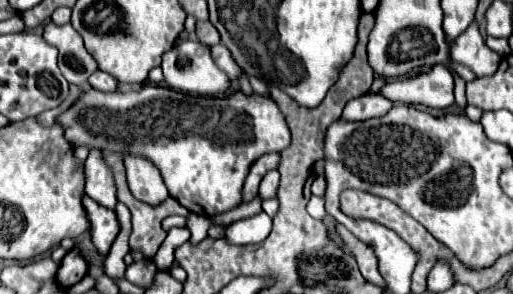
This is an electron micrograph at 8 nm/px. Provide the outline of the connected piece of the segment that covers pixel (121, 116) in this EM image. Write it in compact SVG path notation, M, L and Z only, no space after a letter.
M148 84L140 92L100 92L90 88L56 120L64 124L66 138L74 146L86 144L104 152L132 152L150 158L160 170L170 196L190 212L210 218L238 206L244 178L254 160L268 152L282 152L290 144L290 130L274 100L256 92L246 96L242 90L232 90L222 98L206 98L156 84Z

